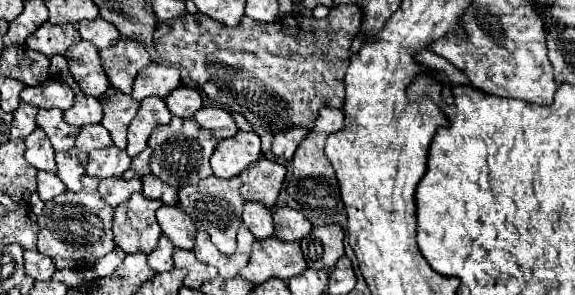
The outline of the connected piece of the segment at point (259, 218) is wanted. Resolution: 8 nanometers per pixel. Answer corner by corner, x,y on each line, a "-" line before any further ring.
246,202
242,220
256,238
270,238
274,234
272,210
266,210
266,206
262,206
262,202

